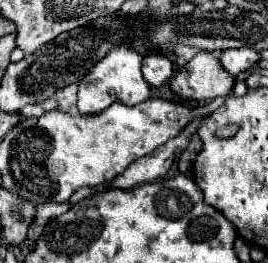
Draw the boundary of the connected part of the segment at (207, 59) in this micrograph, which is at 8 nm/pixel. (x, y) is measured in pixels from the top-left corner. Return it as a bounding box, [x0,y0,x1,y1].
[171,53,235,101]

